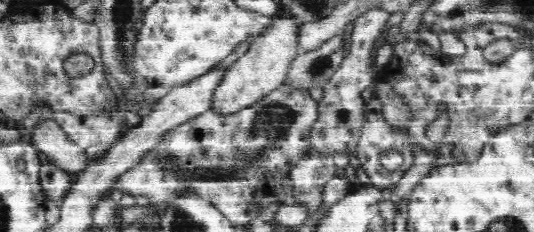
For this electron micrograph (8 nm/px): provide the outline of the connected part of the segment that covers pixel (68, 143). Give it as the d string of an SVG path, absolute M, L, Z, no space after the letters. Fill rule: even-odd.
M53 118L41 121L28 133L31 133L27 137L33 139L35 147L45 153L57 167L75 176L85 170L90 160L86 150L75 145Z

